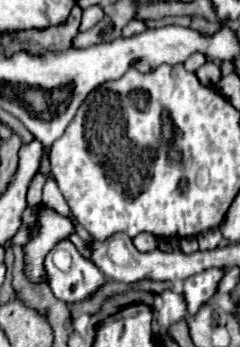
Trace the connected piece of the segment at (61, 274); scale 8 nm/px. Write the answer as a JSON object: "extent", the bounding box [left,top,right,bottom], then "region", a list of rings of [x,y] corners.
{"extent":[44,240,104,304],"region":[[[62,240],[62,244],[50,250],[44,268],[50,290],[66,304],[84,300],[104,284],[102,272],[84,258],[70,240]]]}

